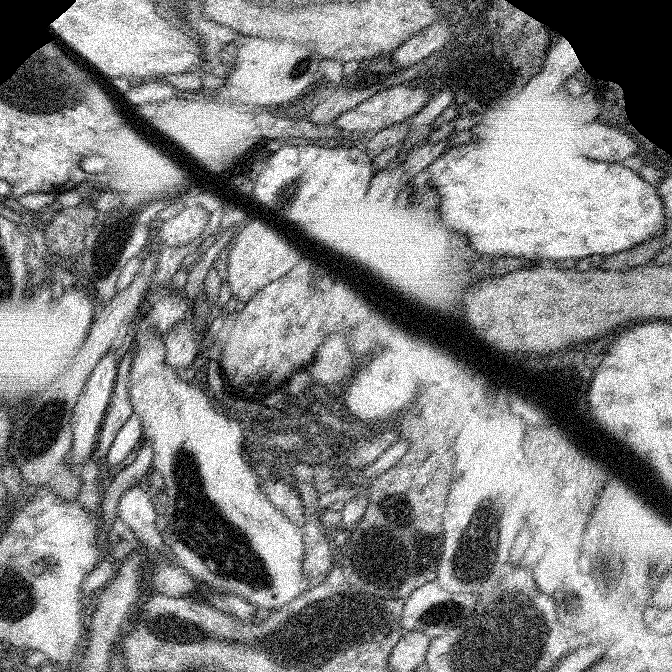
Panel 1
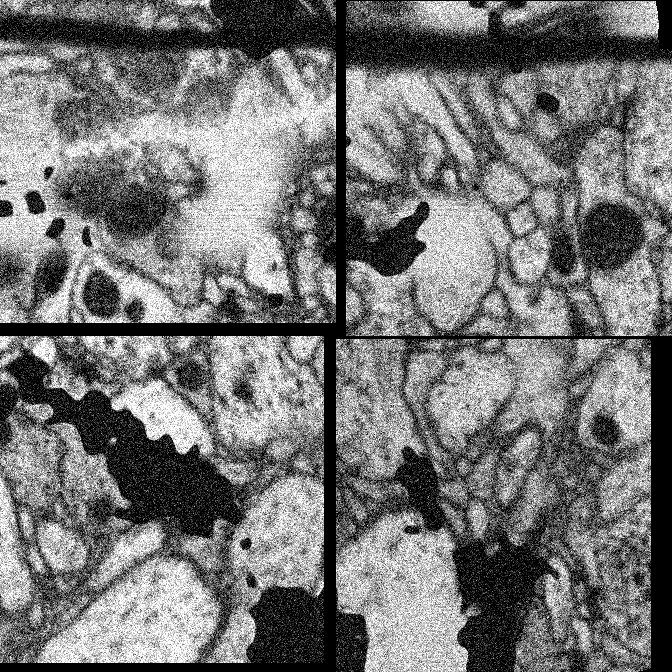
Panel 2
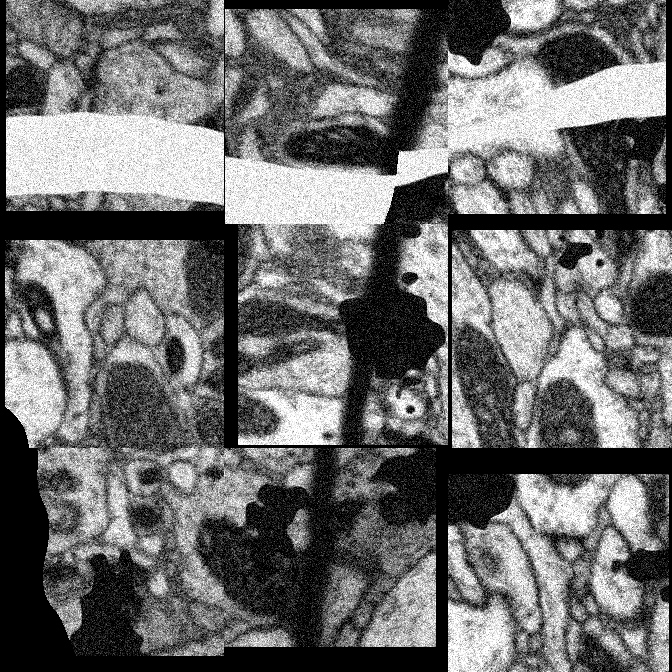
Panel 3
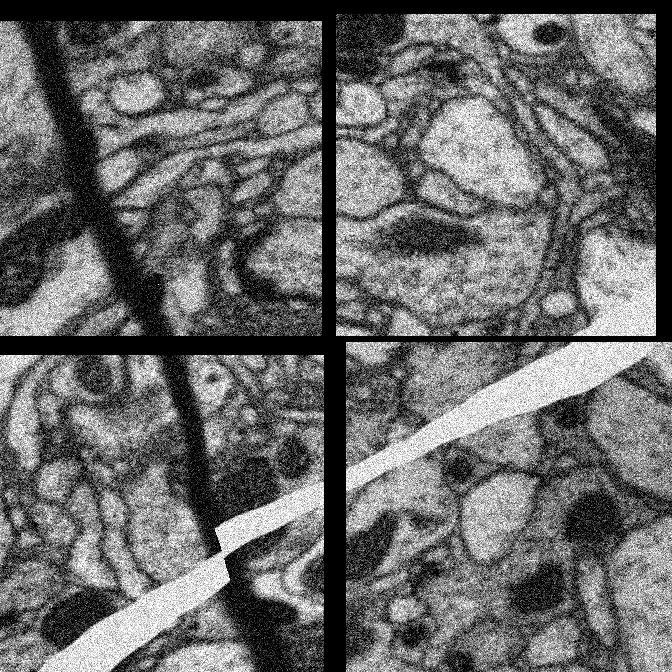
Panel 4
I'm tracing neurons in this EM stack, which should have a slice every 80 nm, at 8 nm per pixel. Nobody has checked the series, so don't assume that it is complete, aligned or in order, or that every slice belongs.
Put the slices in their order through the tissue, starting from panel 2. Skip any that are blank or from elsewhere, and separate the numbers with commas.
2, 4, 1, 3

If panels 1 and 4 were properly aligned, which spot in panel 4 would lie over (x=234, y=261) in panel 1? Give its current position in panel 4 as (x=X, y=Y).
(x=301, y=171)

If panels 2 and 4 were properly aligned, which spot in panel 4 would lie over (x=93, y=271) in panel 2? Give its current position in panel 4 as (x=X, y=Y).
(x=303, y=574)

